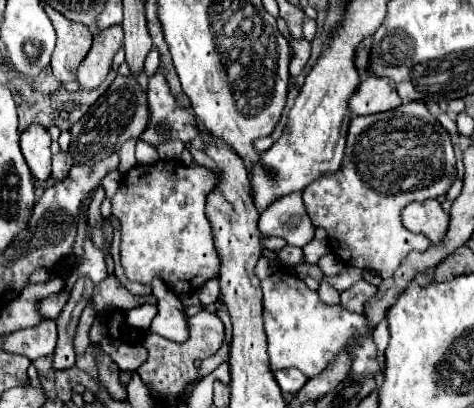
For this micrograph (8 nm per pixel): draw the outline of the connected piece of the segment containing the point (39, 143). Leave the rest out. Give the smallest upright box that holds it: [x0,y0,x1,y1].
[20,125,52,181]

